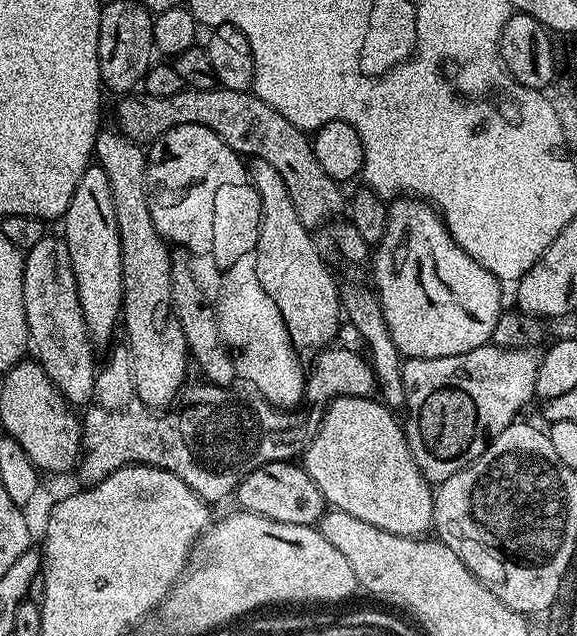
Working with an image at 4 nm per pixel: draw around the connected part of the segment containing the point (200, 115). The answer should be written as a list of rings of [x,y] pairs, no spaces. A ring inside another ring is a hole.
[[[214,86],[186,87],[170,97],[137,95],[129,94],[118,99],[121,101],[117,104],[116,127],[127,139],[149,146],[175,126],[207,126],[207,130],[219,134],[219,138],[223,138],[223,142],[227,142],[227,146],[231,146],[238,156],[256,158],[260,163],[279,169],[281,180],[287,186],[287,194],[293,200],[295,214],[301,216],[305,228],[320,229],[346,211],[346,197],[341,197],[342,185],[331,179],[323,166],[319,166],[312,139],[302,129],[287,122],[279,110],[267,106],[267,102],[260,100],[252,91],[240,92]]]

